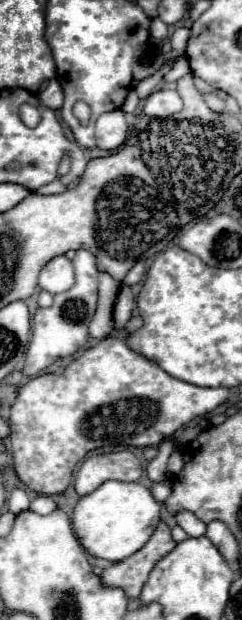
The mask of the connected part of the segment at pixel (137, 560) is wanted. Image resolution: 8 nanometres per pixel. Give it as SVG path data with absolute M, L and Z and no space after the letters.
M159 522L149 542L133 556L129 556L127 562L119 562L103 570L101 580L105 582L105 586L121 586L129 598L139 598L141 588L145 586L153 566L173 548L175 540L171 536L171 528L165 522Z

